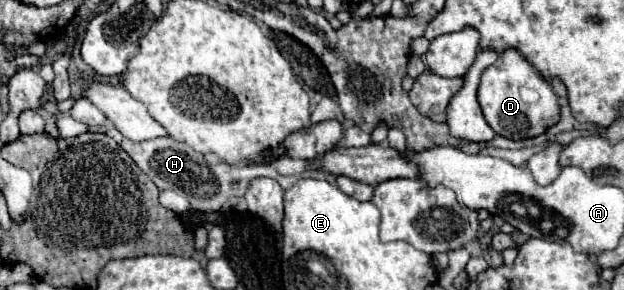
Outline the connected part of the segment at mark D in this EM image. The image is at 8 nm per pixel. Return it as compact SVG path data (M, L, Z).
M515 48L499 54L497 62L483 70L477 98L487 124L505 138L523 140L543 134L559 120L559 102L551 84L541 76L535 66Z

